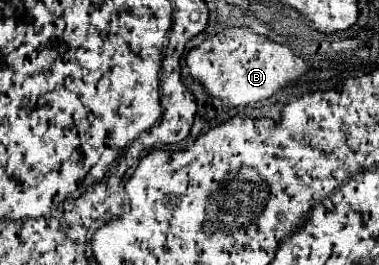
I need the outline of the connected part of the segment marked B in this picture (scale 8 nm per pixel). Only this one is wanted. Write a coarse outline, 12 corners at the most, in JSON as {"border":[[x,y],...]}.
{"border":[[225,27],[187,53],[227,105],[263,101],[311,71],[289,47]]}

